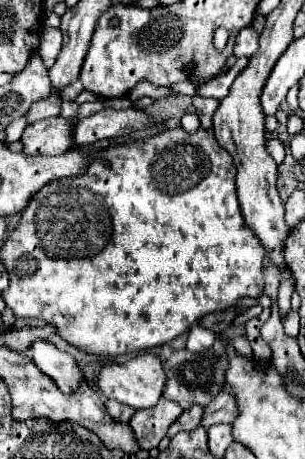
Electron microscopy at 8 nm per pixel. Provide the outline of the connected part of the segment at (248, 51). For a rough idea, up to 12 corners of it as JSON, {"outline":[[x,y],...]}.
{"outline":[[254,26],[236,36],[234,54],[250,58],[258,50]]}

